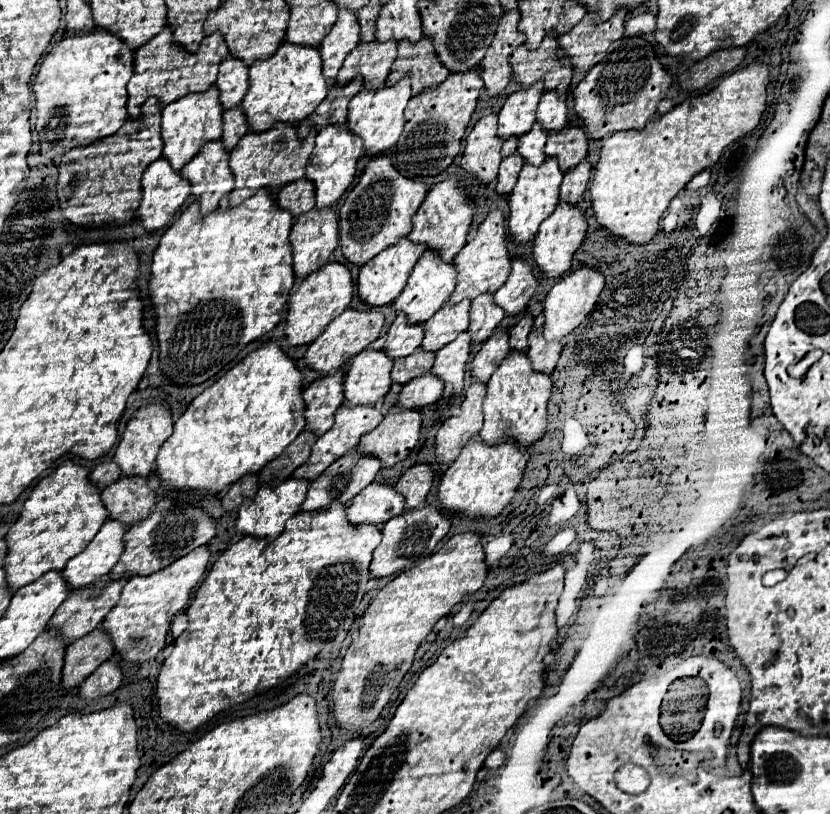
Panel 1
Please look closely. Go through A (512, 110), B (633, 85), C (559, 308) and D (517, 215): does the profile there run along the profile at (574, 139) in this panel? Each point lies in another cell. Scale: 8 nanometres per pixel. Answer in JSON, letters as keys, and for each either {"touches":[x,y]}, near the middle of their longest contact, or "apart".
{"A":"apart","B":{"touches":[584,130]},"C":"apart","D":{"touches":[558,162]}}

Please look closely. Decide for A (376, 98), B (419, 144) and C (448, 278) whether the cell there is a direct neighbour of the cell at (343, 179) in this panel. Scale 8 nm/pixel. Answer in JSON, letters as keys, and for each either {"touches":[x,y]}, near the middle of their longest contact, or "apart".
{"A":{"touches":[359,137]},"B":"apart","C":"apart"}

